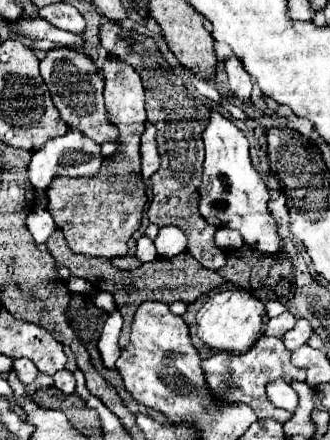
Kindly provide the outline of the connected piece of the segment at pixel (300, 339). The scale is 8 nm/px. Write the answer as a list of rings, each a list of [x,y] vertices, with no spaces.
[[[297,318],[297,324],[281,340],[283,340],[283,344],[285,344],[287,350],[297,350],[299,346],[303,346],[309,340],[311,334],[313,334],[313,328],[311,328],[309,320]]]

